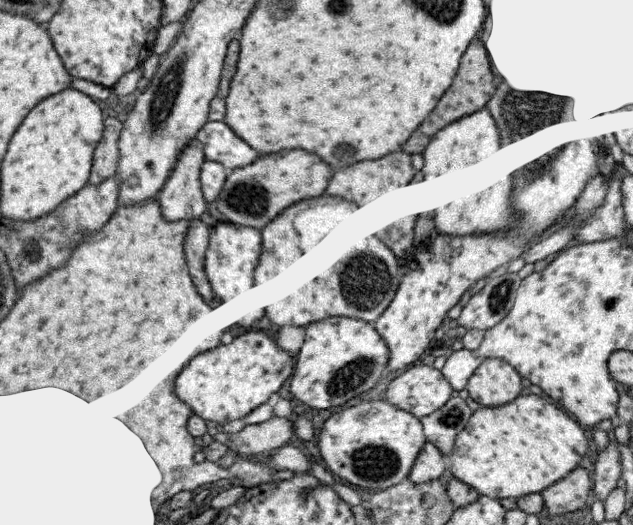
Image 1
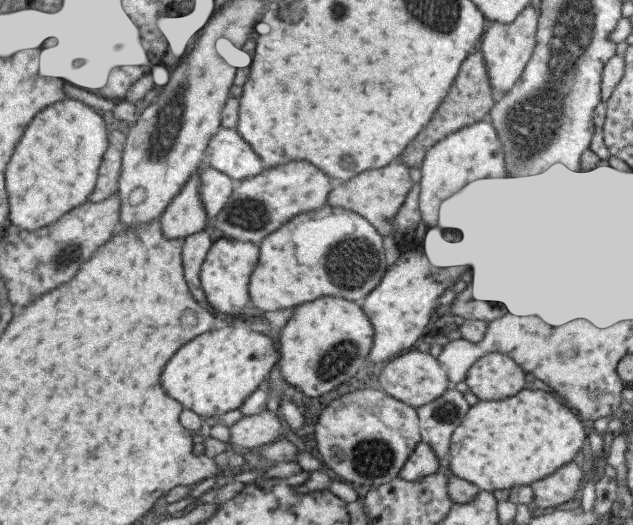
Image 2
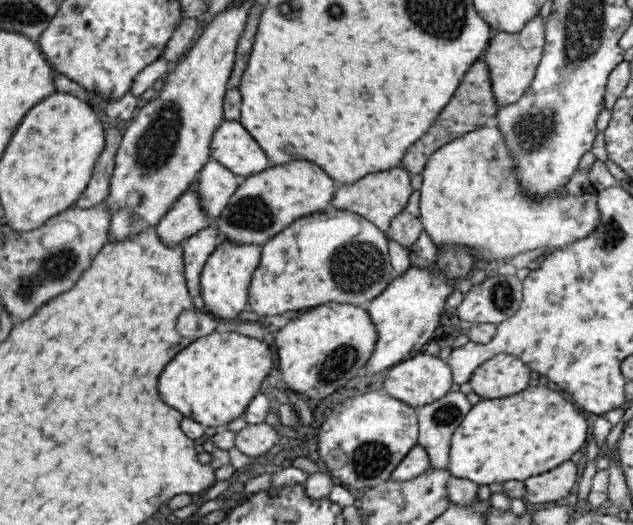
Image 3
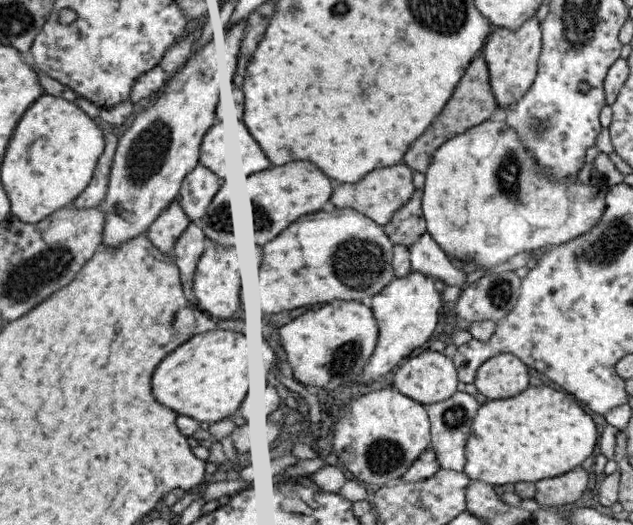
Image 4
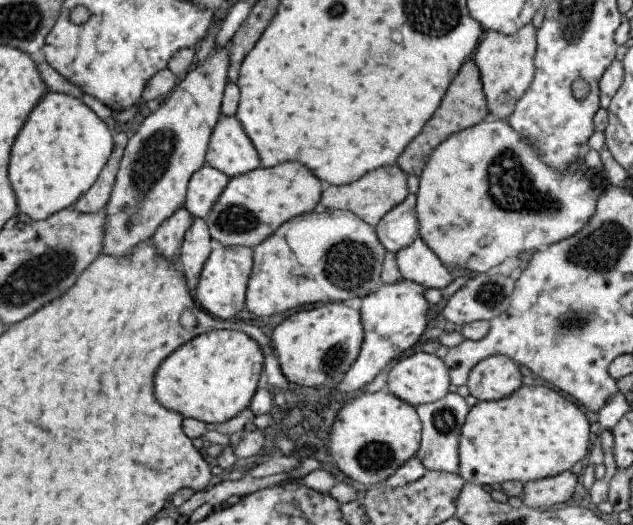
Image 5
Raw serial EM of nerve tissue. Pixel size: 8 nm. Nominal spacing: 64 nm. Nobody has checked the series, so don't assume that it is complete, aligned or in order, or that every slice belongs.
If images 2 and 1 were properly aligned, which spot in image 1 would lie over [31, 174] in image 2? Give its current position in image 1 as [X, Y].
[27, 160]

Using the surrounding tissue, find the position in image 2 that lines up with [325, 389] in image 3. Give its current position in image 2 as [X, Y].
[324, 384]

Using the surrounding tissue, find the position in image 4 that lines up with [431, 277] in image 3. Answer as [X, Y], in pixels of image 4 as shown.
[432, 272]

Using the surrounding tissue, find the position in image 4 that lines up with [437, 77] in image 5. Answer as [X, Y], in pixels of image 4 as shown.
[443, 76]

